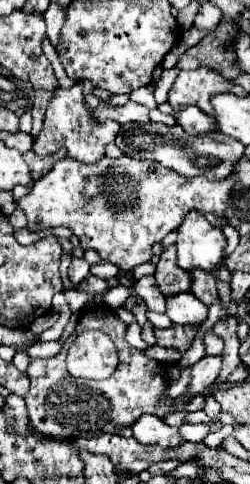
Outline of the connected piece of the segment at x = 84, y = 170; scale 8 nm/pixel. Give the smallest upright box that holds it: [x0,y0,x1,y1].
[18,156,232,270]

